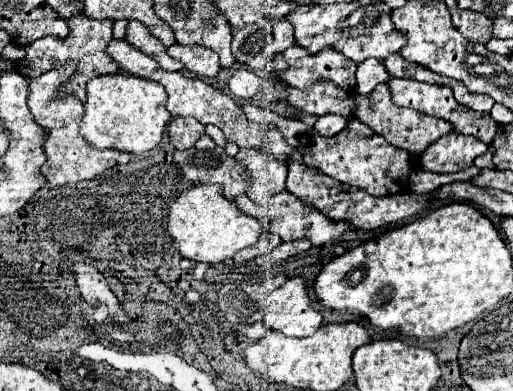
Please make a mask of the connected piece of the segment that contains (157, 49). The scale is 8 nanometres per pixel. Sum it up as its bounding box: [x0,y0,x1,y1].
[126,20,182,70]

